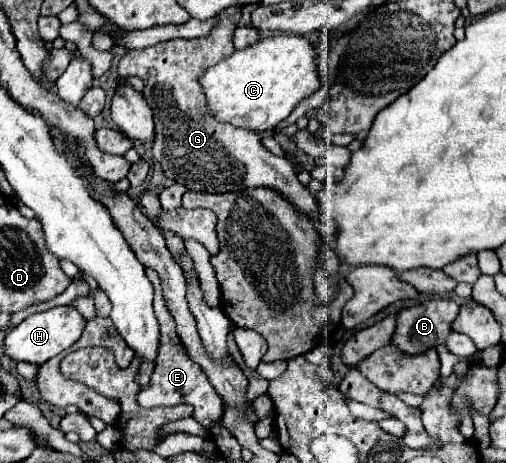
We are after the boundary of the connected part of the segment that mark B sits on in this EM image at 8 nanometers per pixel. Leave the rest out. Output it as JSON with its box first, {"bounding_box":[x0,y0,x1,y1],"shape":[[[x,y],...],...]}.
{"bounding_box":[393,299,461,355],"shape":[[[429,299],[401,309],[393,343],[409,355],[417,355],[445,343],[459,309],[461,307],[449,299]]]}

